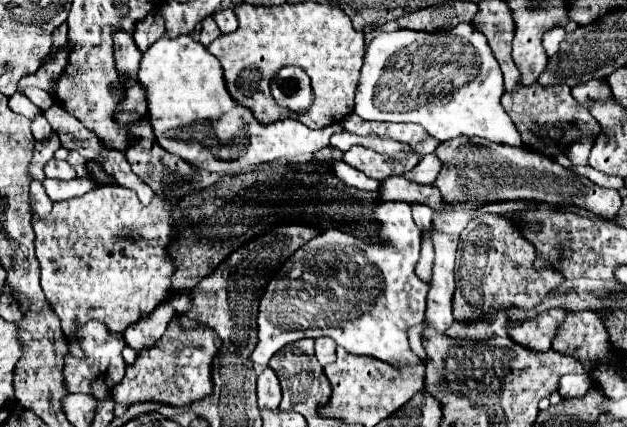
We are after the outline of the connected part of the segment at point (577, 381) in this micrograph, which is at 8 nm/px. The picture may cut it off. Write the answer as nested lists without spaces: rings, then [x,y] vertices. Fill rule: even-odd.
[[[569,374],[559,380],[557,392],[561,394],[561,398],[575,398],[575,396],[585,396],[585,392],[589,392],[591,388],[593,388],[593,382],[589,380],[589,376]]]

